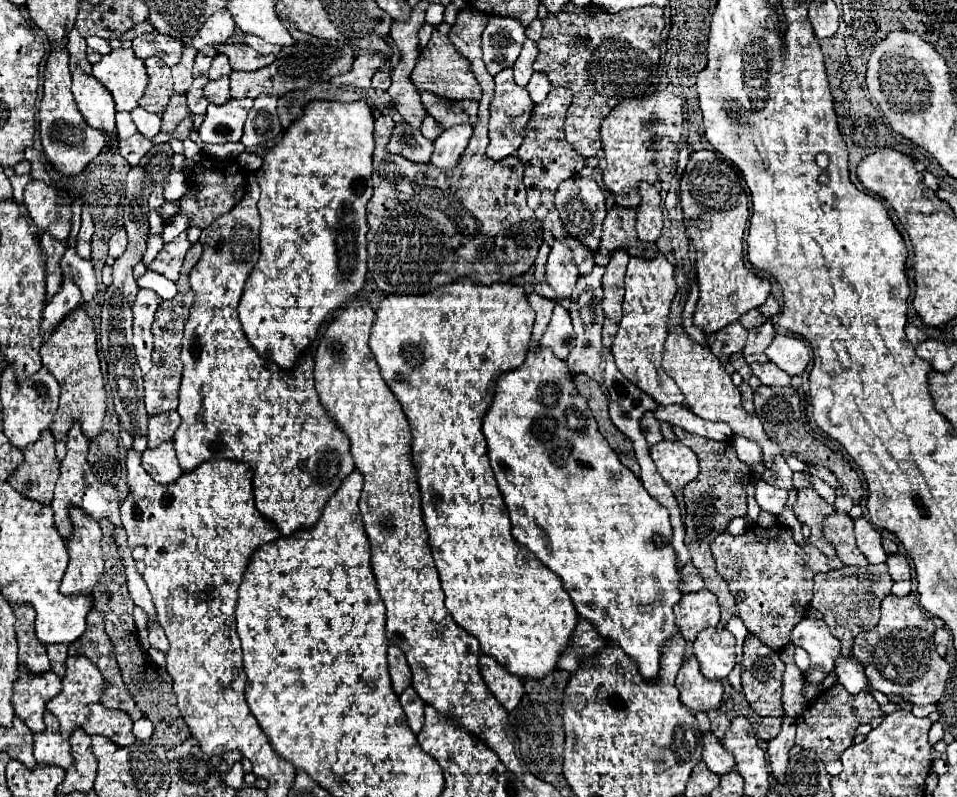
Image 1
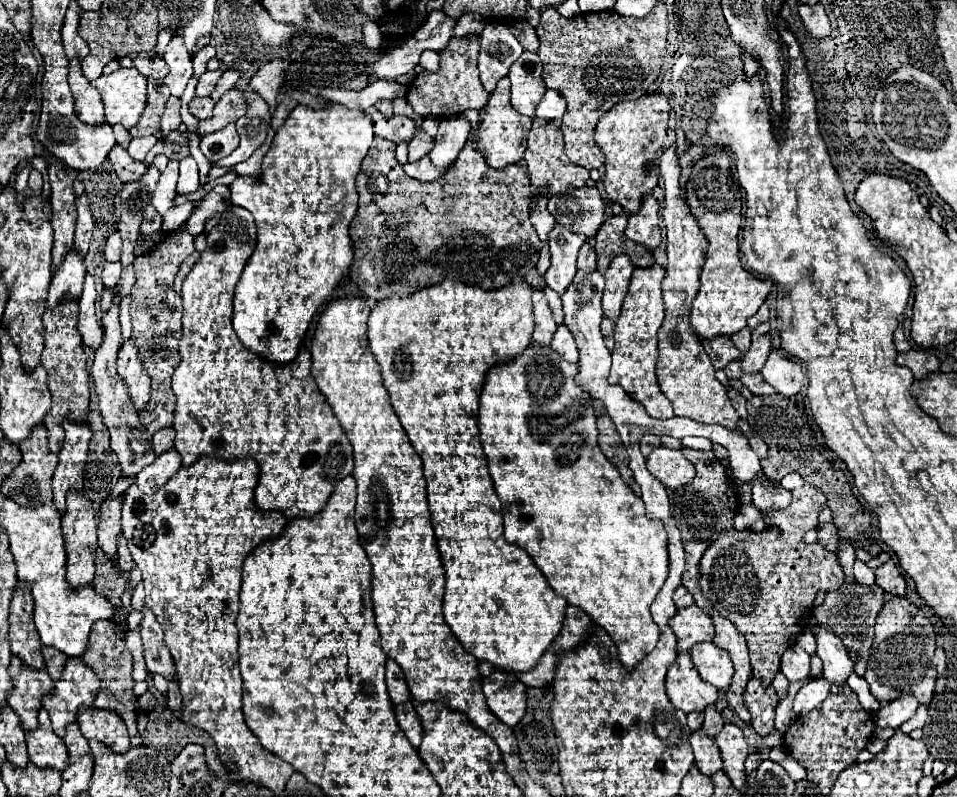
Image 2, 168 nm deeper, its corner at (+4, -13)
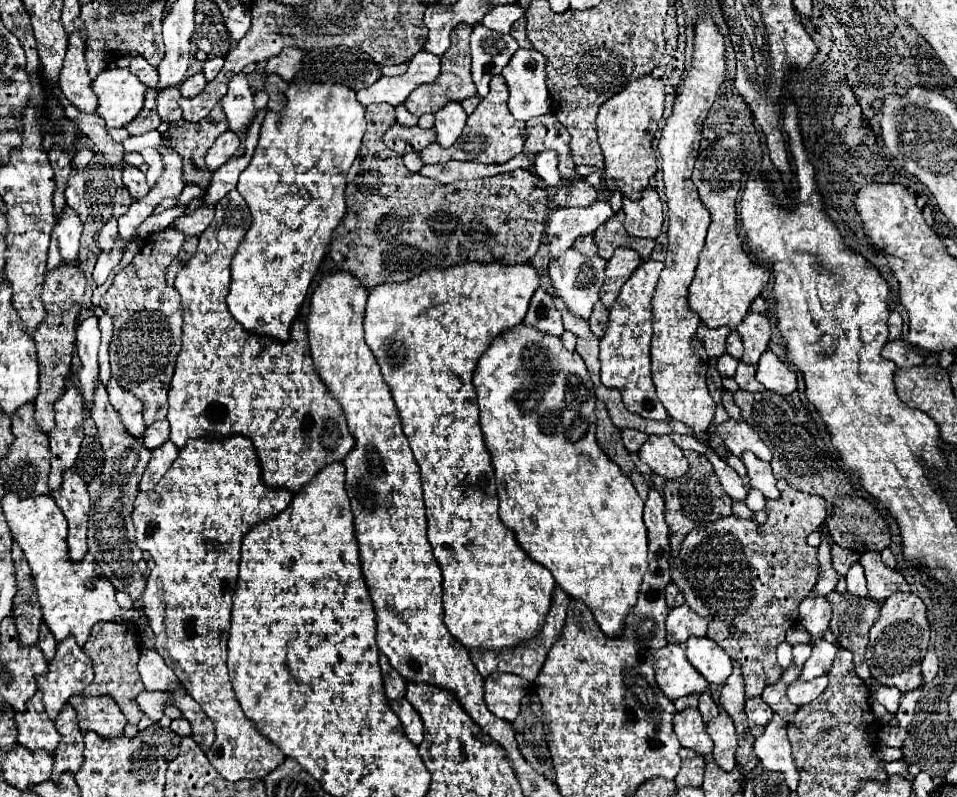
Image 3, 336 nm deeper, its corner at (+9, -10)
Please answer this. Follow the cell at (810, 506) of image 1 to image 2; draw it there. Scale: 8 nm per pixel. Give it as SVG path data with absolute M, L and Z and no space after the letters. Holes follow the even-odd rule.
M828 522L828 524L820 524L820 526L816 528L816 534L818 534L818 544L822 544L822 546L824 546L826 550L830 550L830 552L836 550L840 538L838 538L838 534L836 534L836 526L834 526L832 522Z

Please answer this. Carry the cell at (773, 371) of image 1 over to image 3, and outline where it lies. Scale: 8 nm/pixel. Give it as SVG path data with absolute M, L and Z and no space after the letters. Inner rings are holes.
M739 363L737 367L737 373L735 373L735 381L739 385L739 389L743 391L763 391L765 387L755 379L755 365L745 365L745 363Z

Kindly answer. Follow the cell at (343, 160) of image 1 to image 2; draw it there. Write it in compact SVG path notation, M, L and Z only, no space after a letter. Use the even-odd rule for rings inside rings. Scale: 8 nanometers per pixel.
M342 104L320 110L296 106L284 126L276 132L274 142L262 160L260 178L238 176L230 184L232 204L252 212L258 228L254 254L236 286L232 326L250 352L272 364L290 364L296 358L314 314L330 302L334 290L348 276L354 262L348 226L358 210L356 176L372 138L372 120L362 110L348 110Z

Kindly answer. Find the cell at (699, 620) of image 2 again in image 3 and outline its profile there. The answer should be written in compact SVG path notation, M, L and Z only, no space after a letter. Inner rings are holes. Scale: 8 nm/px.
M687 603L673 607L667 617L667 641L685 643L691 635L703 637L707 633L707 623L701 619Z

